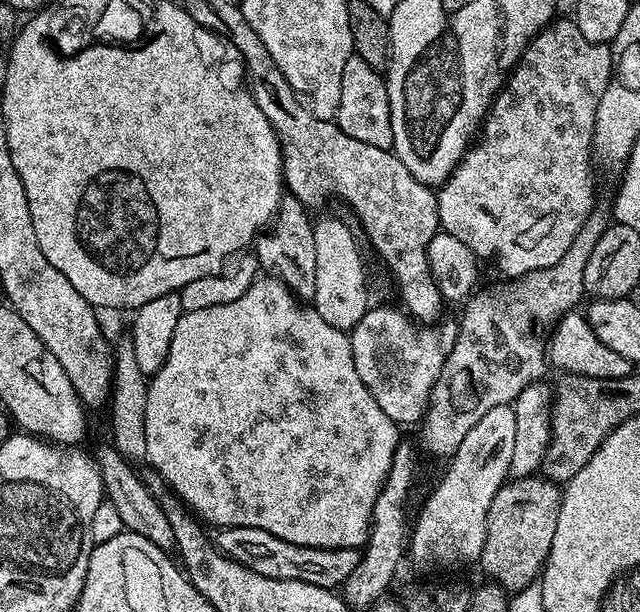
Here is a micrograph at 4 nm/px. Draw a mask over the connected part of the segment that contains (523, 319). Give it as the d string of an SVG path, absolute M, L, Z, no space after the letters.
M593 212L590 217L586 220L586 224L582 224L582 232L578 232L578 236L574 240L574 244L570 244L570 252L566 252L566 256L562 256L562 260L558 260L558 264L552 264L550 268L542 268L541 270L535 270L534 272L530 272L529 274L523 274L521 278L513 278L511 280L504 280L504 283L501 286L496 286L493 290L488 290L485 294L479 294L479 292L473 293L471 297L467 299L466 305L463 307L464 315L461 318L458 318L458 329L452 339L452 345L448 351L448 359L444 361L444 367L442 368L442 372L438 376L438 380L434 384L434 388L430 392L430 400L428 401L428 410L424 413L422 421L419 423L418 429L420 429L420 442L419 445L422 447L424 445L424 450L428 454L433 454L436 458L444 458L443 460L451 459L452 453L458 448L458 444L462 444L462 440L466 440L466 432L470 432L470 428L474 428L474 424L478 424L478 420L482 420L482 416L486 416L486 412L490 412L490 408L498 408L499 406L507 406L516 401L516 397L519 396L520 393L523 392L523 389L530 385L532 382L539 382L541 379L545 377L544 374L544 366L546 367L546 335L551 331L552 327L556 325L557 322L560 321L561 318L566 314L573 313L577 309L576 306L580 302L580 298L583 299L585 297L584 293L584 277L586 276L586 263L590 261L590 252L594 252L594 244L598 244L598 240L602 236L602 232L610 225L610 218L608 218L604 214L600 214L600 212Z

